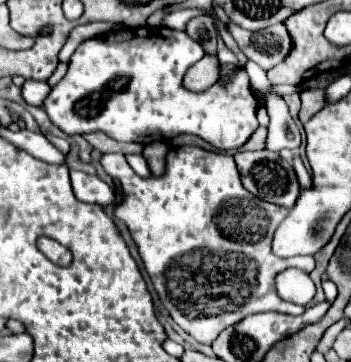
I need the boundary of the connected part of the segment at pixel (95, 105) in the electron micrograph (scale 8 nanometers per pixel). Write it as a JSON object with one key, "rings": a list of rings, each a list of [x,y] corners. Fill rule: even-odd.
{"rings":[[[137,28],[123,32],[107,32],[103,36],[83,42],[69,60],[69,70],[57,86],[51,88],[49,96],[43,100],[43,110],[49,120],[61,128],[65,134],[89,134],[103,132],[119,142],[141,142],[149,144],[155,140],[171,140],[177,134],[195,134],[213,144],[219,150],[239,148],[257,130],[257,108],[259,102],[251,90],[245,70],[221,86],[215,84],[205,92],[191,92],[183,86],[185,72],[201,58],[201,44],[191,40],[185,32],[169,28]],[[111,76],[119,76],[119,82],[111,82]]]}

